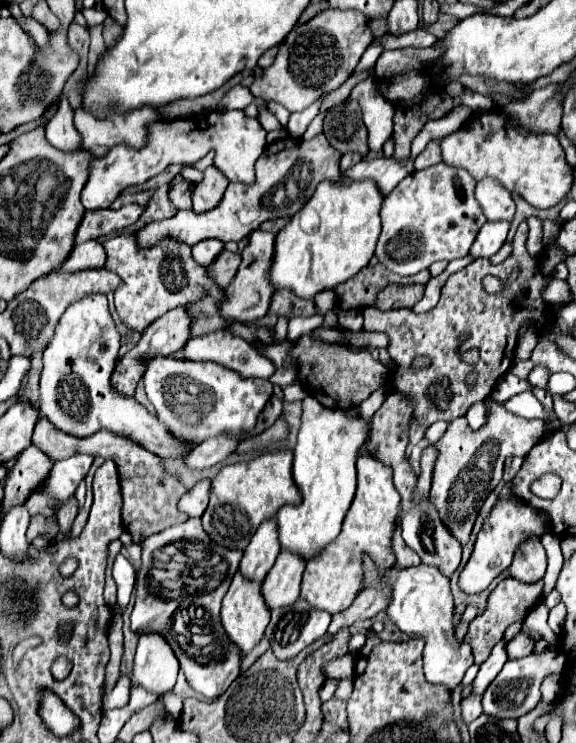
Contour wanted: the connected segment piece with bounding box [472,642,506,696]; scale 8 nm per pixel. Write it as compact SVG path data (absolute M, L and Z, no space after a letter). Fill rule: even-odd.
M504 642L496 644L496 646L492 648L490 658L488 658L484 664L480 664L478 676L476 676L474 682L472 682L472 696L484 694L484 690L488 688L488 684L498 676L498 672L502 670L502 666L504 666L504 662L506 662L506 650L504 650L504 648L506 648Z

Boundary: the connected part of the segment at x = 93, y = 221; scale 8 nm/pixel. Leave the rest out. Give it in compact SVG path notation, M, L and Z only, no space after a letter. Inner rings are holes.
M128 204L128 206L122 206L120 210L110 210L110 208L88 210L88 212L84 212L82 224L78 224L76 244L122 230L122 228L134 224L142 212L144 212L144 206L138 206L138 204Z

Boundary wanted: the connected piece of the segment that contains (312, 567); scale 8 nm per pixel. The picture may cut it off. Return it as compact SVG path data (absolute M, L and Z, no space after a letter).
M360 454L356 462L356 472L358 472L358 488L350 512L344 518L342 532L320 552L320 556L312 558L306 564L302 576L300 598L304 598L312 608L326 610L330 614L348 608L354 596L360 592L364 552L370 554L380 568L390 568L396 564L394 552L390 548L390 538L400 512L400 496L398 490L394 488L394 482L390 480L390 468L378 464L374 456Z

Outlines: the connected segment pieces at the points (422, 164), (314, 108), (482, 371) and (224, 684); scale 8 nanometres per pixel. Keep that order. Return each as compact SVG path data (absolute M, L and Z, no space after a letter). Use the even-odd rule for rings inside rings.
M432 140L432 142L428 142L426 150L420 156L414 158L414 168L416 170L422 170L422 168L428 168L428 166L438 164L440 160L442 160L440 158L440 144L438 144L438 140Z
M320 96L310 108L306 108L304 112L294 112L294 114L290 114L290 120L288 120L288 132L290 132L290 136L302 136L304 134L304 130L306 130L306 126L312 122L312 118L320 112L320 106L322 106L322 100L324 100L326 96Z
M522 222L512 240L512 254L504 262L490 266L488 260L474 260L460 272L452 274L442 288L440 302L428 312L416 314L412 308L380 310L376 306L370 306L362 312L366 330L384 332L390 338L386 348L394 362L390 384L396 392L410 400L410 406L414 408L414 420L420 426L430 426L436 420L454 420L464 416L474 402L486 400L498 378L508 372L514 360L518 328L528 320L538 332L550 324L546 302L540 298L540 290L546 284L546 274L542 272L540 258L534 258L526 252L526 236L528 226ZM514 268L520 270L516 280L496 294L484 292L482 278L486 274L508 280ZM462 332L468 332L464 342L460 342ZM468 348L480 350L480 362L476 366L468 366L458 358L458 352ZM420 356L428 358L430 364L424 368L414 368L414 360ZM468 374L476 374L474 388L468 388L466 384Z
M188 518L142 542L142 568L136 578L130 628L138 636L146 632L164 636L180 660L188 684L206 698L220 696L240 674L240 650L228 640L220 624L220 602L238 570L240 558L240 550L226 550L212 542L202 530L200 518ZM192 556L202 556L202 560L194 560ZM182 608L186 608L186 634L176 630L176 614Z

